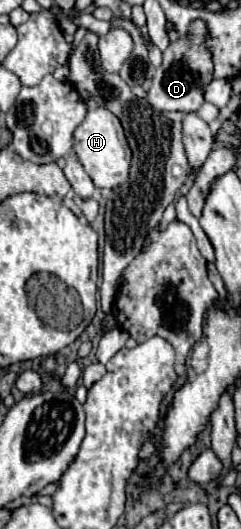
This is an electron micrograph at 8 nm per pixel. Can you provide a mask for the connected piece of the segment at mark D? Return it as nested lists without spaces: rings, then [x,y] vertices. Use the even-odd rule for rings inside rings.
[[[203,21],[191,25],[191,33],[183,39],[171,41],[163,51],[161,73],[155,73],[147,101],[155,111],[197,111],[203,105],[203,87],[213,79],[213,61],[205,47],[207,27]]]

